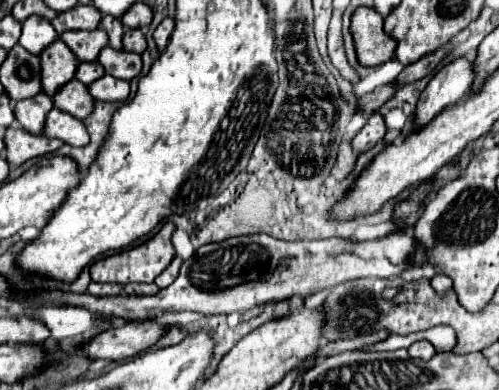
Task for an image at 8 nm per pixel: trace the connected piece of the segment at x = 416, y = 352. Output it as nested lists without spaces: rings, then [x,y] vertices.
[[[416,342],[416,344],[412,344],[410,348],[408,348],[408,352],[410,352],[410,356],[412,358],[420,358],[420,360],[430,360],[432,358],[432,354],[434,354],[434,348],[428,344],[428,342]]]

